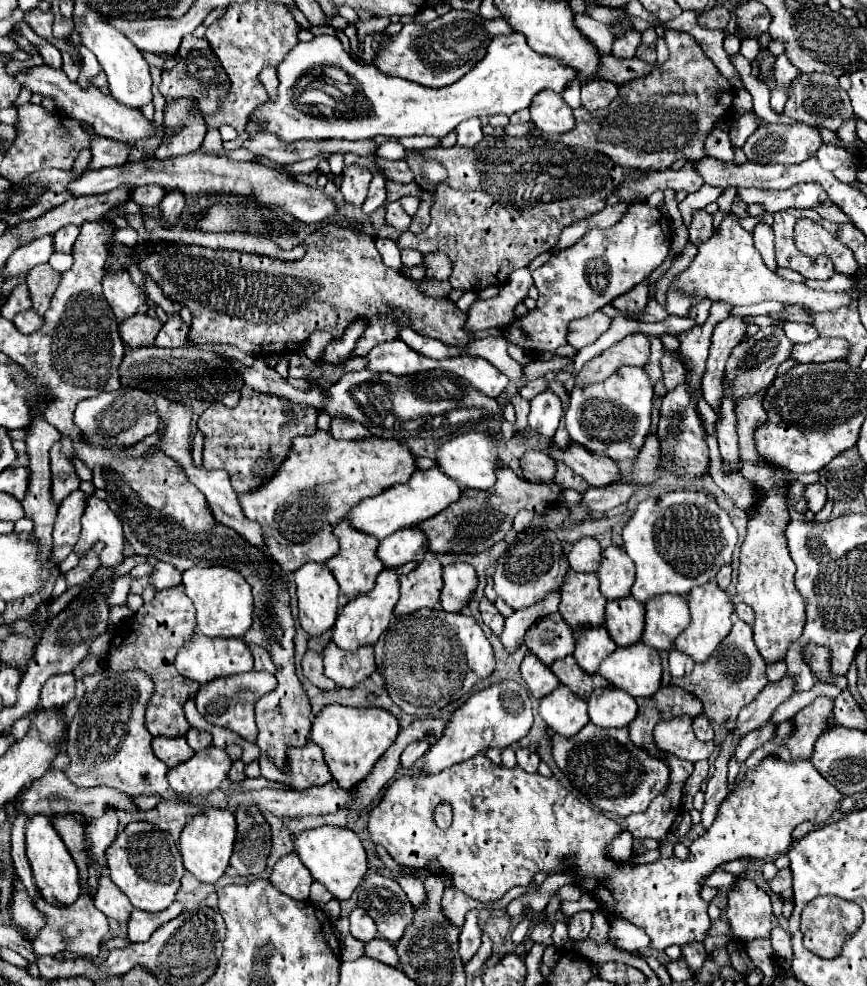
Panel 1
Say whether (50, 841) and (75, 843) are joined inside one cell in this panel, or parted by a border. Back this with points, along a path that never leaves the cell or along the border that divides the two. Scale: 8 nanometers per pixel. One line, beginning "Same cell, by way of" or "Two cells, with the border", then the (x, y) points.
Two cells, with the border (52, 818), (56, 832), (58, 832), (64, 844), (66, 844), (68, 852), (70, 852), (76, 863), (81, 878), (81, 893)

